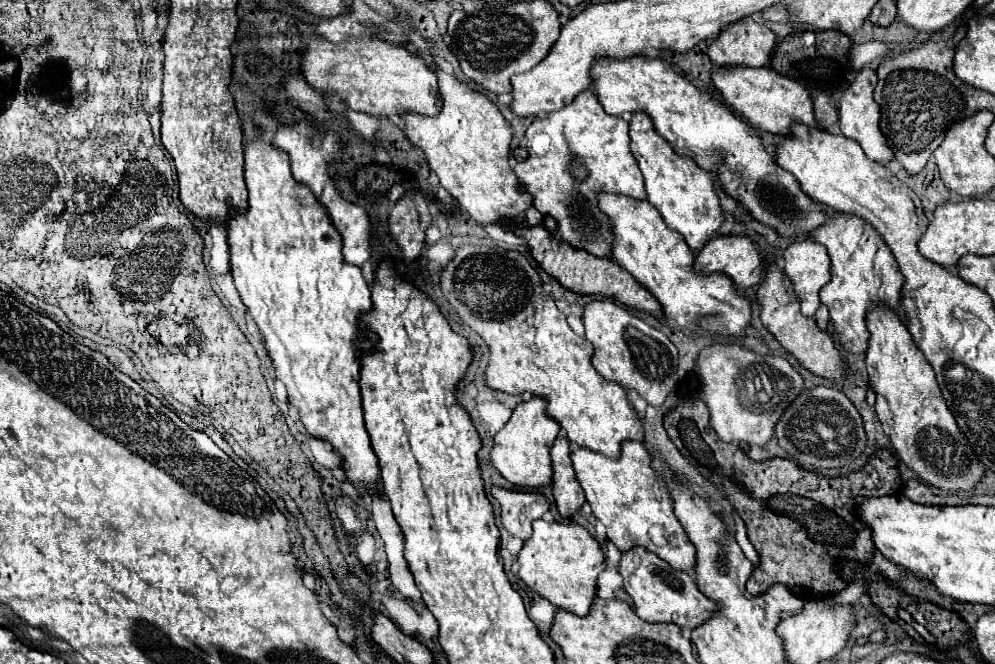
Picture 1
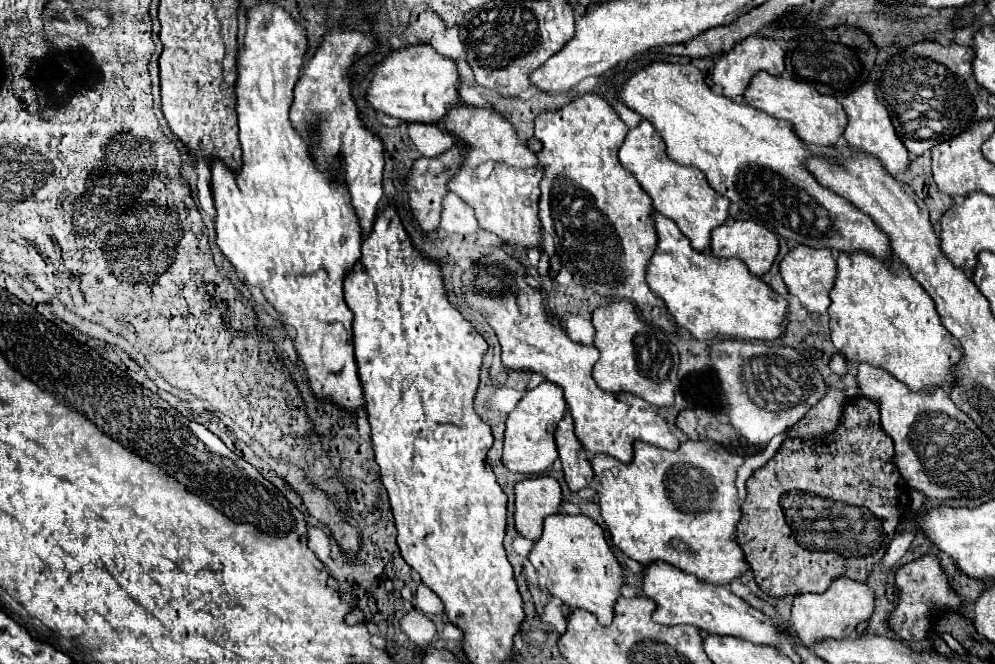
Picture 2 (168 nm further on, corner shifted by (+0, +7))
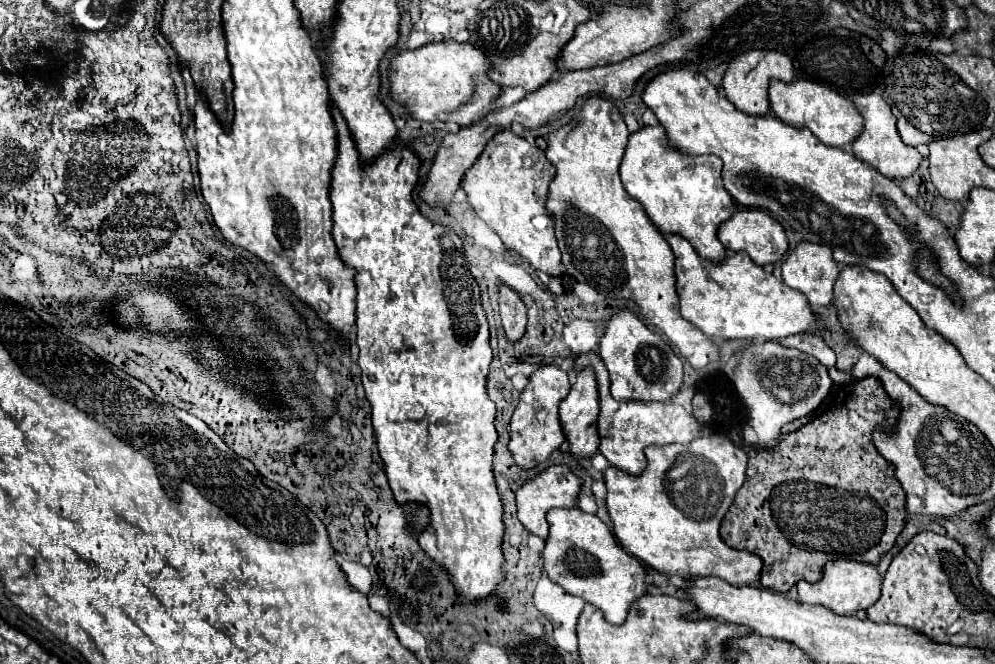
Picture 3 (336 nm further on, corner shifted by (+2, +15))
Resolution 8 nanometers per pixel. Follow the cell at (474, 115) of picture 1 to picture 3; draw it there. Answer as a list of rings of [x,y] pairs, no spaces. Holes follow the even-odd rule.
[[[505,128],[487,142],[477,162],[465,172],[461,188],[465,190],[467,202],[473,206],[475,214],[499,234],[509,250],[525,258],[535,270],[541,270],[547,276],[561,276],[561,252],[553,228],[549,228],[553,220],[545,212],[547,186],[553,174],[555,168],[545,158],[543,150]]]

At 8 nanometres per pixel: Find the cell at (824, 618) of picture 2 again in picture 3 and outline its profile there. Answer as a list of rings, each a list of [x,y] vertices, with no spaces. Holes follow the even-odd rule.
[[[833,560],[823,570],[823,578],[817,584],[799,582],[797,592],[799,592],[799,602],[831,608],[831,612],[837,612],[839,616],[853,616],[857,610],[867,610],[879,600],[881,576],[877,574],[877,568],[873,564],[863,564],[853,560]]]

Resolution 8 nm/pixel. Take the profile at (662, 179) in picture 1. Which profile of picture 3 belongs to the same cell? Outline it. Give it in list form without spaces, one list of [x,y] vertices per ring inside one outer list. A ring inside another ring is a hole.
[[[643,126],[627,140],[621,160],[621,182],[625,190],[643,204],[651,222],[663,232],[673,232],[687,238],[697,254],[707,260],[725,256],[723,244],[717,240],[717,228],[733,214],[733,198],[721,182],[723,162],[717,156],[683,156],[667,146],[663,126]]]

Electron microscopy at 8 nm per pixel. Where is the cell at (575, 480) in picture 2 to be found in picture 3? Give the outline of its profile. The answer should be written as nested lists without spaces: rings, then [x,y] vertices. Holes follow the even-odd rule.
[[[587,368],[587,370],[577,372],[577,380],[575,380],[571,392],[559,404],[559,416],[561,416],[561,426],[563,426],[565,440],[569,442],[569,452],[577,458],[591,458],[597,452],[597,446],[599,446],[597,424],[595,424],[597,414],[599,414],[597,398],[599,398],[599,394],[597,394],[595,374],[593,374],[591,368]]]

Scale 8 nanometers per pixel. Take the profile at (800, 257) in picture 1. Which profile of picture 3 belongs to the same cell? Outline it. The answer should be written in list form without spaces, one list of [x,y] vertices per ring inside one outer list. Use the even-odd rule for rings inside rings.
[[[799,242],[797,248],[787,256],[787,260],[781,266],[783,270],[783,282],[791,286],[793,290],[799,290],[805,294],[811,306],[829,306],[833,298],[833,282],[839,276],[839,266],[833,260],[831,248],[825,244],[813,244],[813,242]]]

